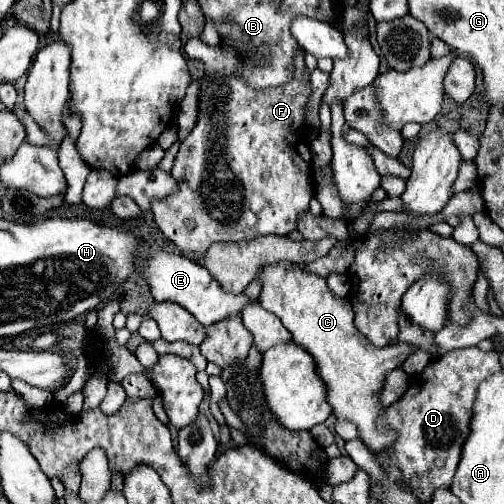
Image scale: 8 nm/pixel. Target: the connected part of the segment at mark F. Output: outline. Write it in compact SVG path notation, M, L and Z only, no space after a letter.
M190 38L184 50L188 58L204 62L206 72L200 84L198 122L188 138L180 142L180 150L170 170L178 188L162 200L152 200L152 214L158 228L184 254L204 252L212 242L238 242L264 234L290 234L296 230L298 214L308 210L308 202L314 194L310 130L304 130L308 126L306 104L312 96L310 80L304 80L304 50L298 48L294 54L294 76L286 84L266 90L250 88L244 82L244 76L240 74L242 58L224 44L208 46L200 38Z

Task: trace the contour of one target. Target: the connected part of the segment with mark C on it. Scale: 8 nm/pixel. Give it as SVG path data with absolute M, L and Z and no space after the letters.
M282 260L278 264L268 264L258 272L262 280L262 292L258 302L262 308L276 314L286 330L292 332L292 340L306 348L316 364L322 380L328 388L328 402L338 418L356 422L360 430L360 440L372 450L384 450L396 434L378 432L376 418L384 410L378 402L378 392L382 388L386 372L400 366L418 348L412 344L390 344L386 348L374 348L354 326L354 310L348 298L338 298L326 284L326 278L304 270L300 264Z

